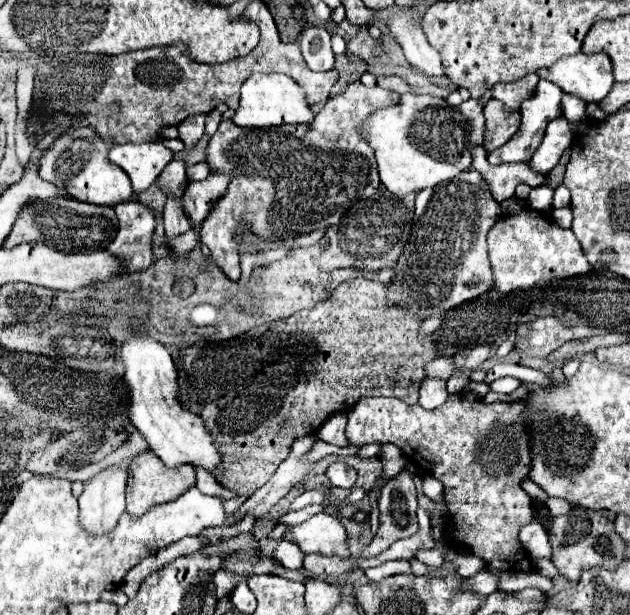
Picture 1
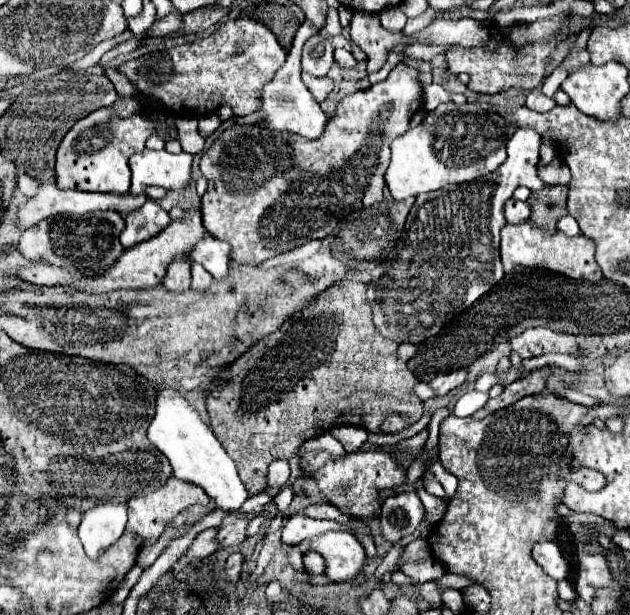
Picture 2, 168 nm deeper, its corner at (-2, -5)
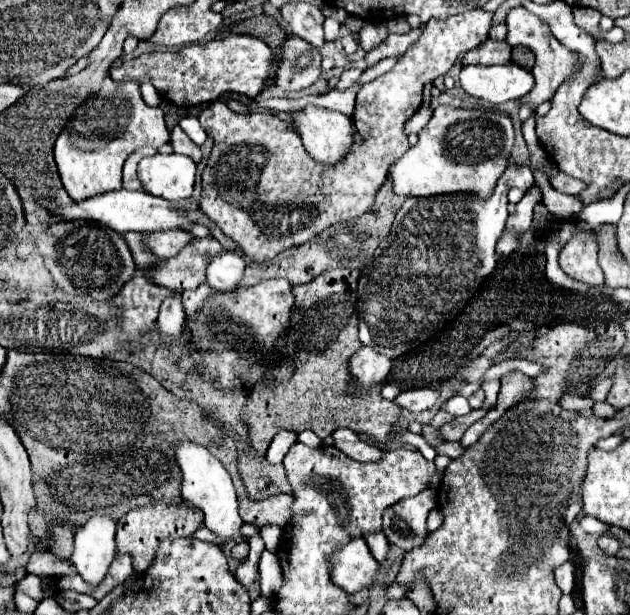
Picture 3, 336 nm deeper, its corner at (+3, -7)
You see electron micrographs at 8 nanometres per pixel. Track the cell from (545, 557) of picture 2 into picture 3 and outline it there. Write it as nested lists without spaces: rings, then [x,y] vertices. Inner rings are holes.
[[[565,562],[565,564],[557,566],[553,570],[553,576],[555,576],[557,586],[563,590],[563,594],[571,594],[573,586],[575,586],[575,568],[573,568],[573,564]]]

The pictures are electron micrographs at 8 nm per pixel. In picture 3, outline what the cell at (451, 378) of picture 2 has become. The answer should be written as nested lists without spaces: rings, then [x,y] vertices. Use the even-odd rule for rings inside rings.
[[[417,388],[417,390],[407,390],[401,392],[395,402],[411,412],[423,412],[429,410],[437,400],[439,400],[441,392],[437,388]]]

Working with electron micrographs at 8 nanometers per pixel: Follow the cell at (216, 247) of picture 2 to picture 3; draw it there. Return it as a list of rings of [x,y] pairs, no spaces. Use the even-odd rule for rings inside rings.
[[[221,250],[209,260],[207,284],[219,292],[229,292],[237,286],[245,270],[245,262],[233,250]]]

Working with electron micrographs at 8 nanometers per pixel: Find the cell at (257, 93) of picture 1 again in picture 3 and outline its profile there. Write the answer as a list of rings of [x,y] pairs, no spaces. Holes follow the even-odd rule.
[[[305,106],[301,110],[289,112],[289,126],[293,126],[293,130],[297,130],[297,134],[303,140],[305,150],[321,164],[333,164],[339,162],[345,152],[349,150],[351,142],[353,142],[353,130],[351,130],[351,118],[341,114],[341,112],[333,112],[333,110],[325,110],[325,108],[317,108],[317,106]]]

